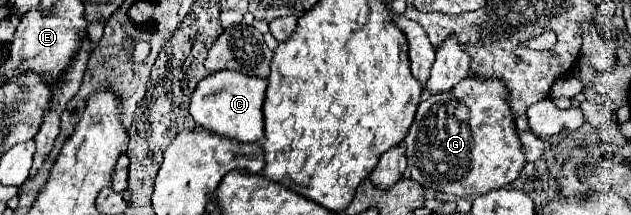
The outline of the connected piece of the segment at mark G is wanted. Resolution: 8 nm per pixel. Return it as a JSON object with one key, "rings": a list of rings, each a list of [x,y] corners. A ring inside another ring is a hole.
{"rings":[[[468,74],[466,80],[452,88],[452,92],[442,92],[440,96],[430,96],[428,100],[420,102],[404,144],[408,158],[408,176],[416,180],[424,190],[444,192],[452,196],[480,196],[504,188],[520,176],[526,164],[508,106],[508,90],[504,84],[500,84],[500,80],[476,80],[472,74]]]}

